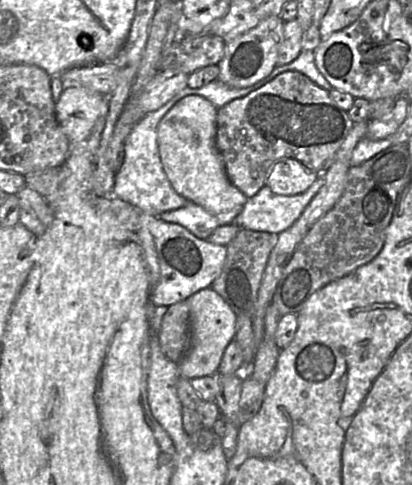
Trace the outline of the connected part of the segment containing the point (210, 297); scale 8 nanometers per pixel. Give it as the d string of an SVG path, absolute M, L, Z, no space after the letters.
M211 287L203 288L187 298L190 307L191 346L179 362L181 376L188 380L215 375L226 347L235 337L237 315L230 305Z

